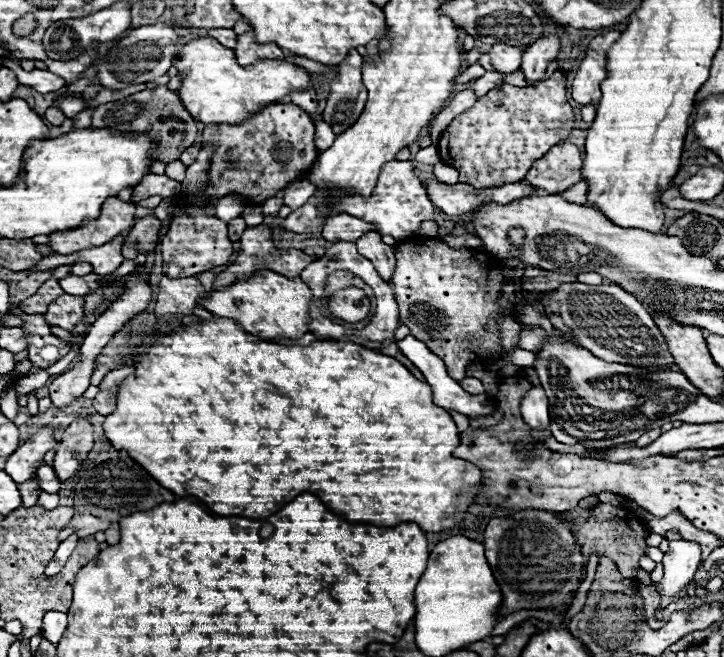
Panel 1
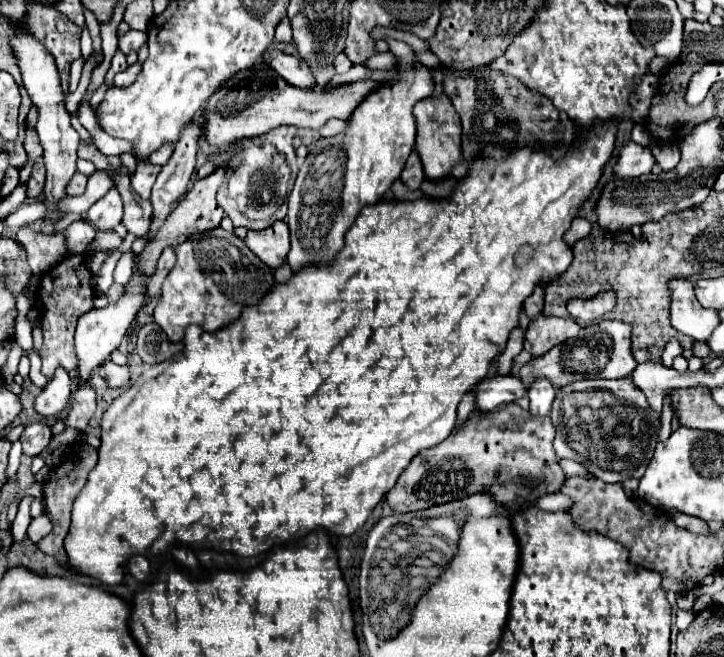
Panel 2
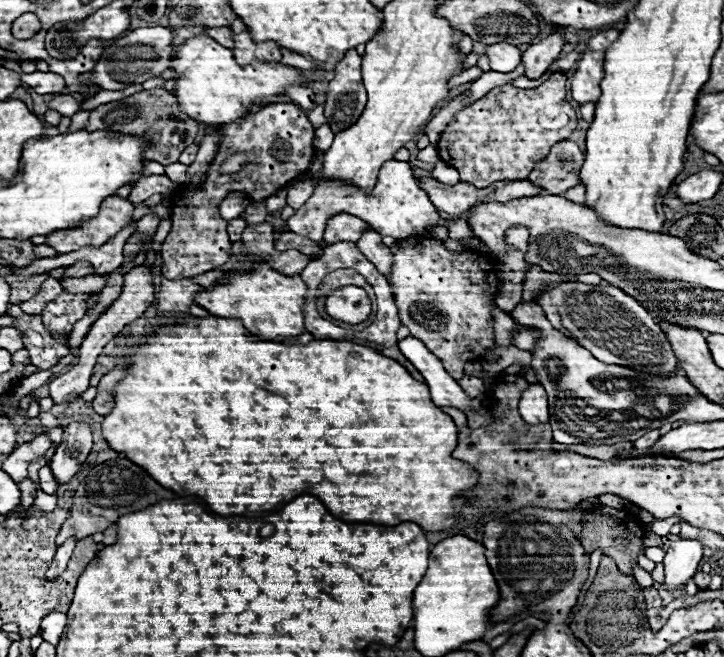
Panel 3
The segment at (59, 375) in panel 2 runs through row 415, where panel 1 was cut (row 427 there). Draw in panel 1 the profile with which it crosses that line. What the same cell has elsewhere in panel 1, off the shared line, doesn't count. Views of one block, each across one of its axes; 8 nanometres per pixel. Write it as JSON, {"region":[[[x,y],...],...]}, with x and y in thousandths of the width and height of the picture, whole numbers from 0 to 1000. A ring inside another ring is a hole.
{"region":[[[58,648],[52,651],[50,661],[44,661],[41,670],[36,670],[33,676],[25,679],[25,685],[11,694],[8,700],[8,712],[6,718],[22,734],[30,737],[36,731],[41,731],[47,725],[47,709],[52,709],[61,700],[61,691],[66,685],[77,682],[77,670],[75,670],[75,648]]]}

